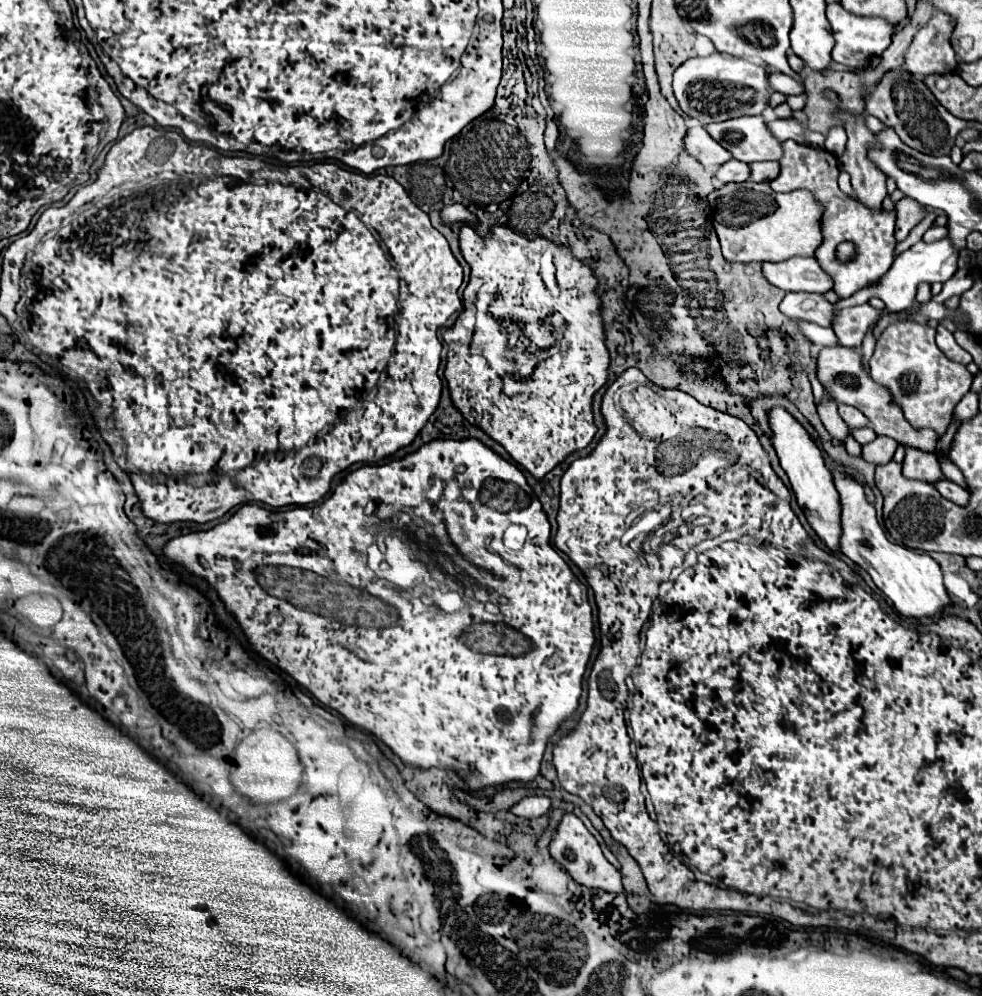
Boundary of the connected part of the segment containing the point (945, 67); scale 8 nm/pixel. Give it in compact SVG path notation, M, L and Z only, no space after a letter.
M937 10L915 34L909 50L905 52L903 70L917 76L955 72L957 58L953 46L949 44L949 34L953 34L953 28L955 20Z

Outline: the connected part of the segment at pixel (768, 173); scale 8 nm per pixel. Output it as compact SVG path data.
M757 162L751 164L751 178L753 182L771 182L779 174L779 164L777 162Z

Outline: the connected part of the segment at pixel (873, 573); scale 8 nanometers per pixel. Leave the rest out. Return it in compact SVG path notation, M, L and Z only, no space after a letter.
M831 468L831 476L841 506L841 552L871 576L875 586L893 602L897 612L901 612L907 618L937 618L939 612L947 604L951 604L939 564L927 554L907 550L905 546L899 546L885 536L881 524L877 522L875 508L865 498L863 486L851 474L847 474L845 470Z

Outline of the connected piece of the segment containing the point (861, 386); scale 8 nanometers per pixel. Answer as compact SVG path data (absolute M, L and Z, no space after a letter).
M823 348L819 352L817 362L819 362L817 378L823 384L823 388L829 388L829 392L833 392L833 398L837 402L845 402L849 406L859 408L869 418L869 422L871 422L869 426L875 430L877 436L889 436L897 444L911 446L911 448L917 448L921 452L933 452L935 450L937 432L929 430L929 428L913 428L907 422L901 406L893 404L891 392L885 386L873 382L871 376L865 372L863 356L857 348Z

